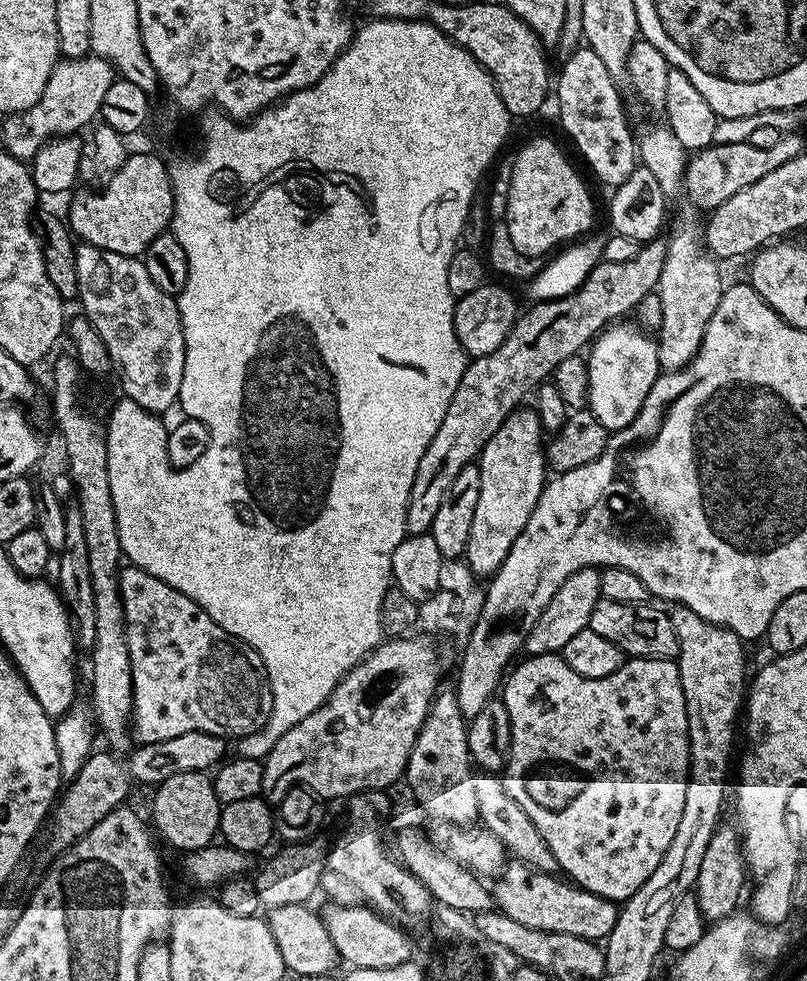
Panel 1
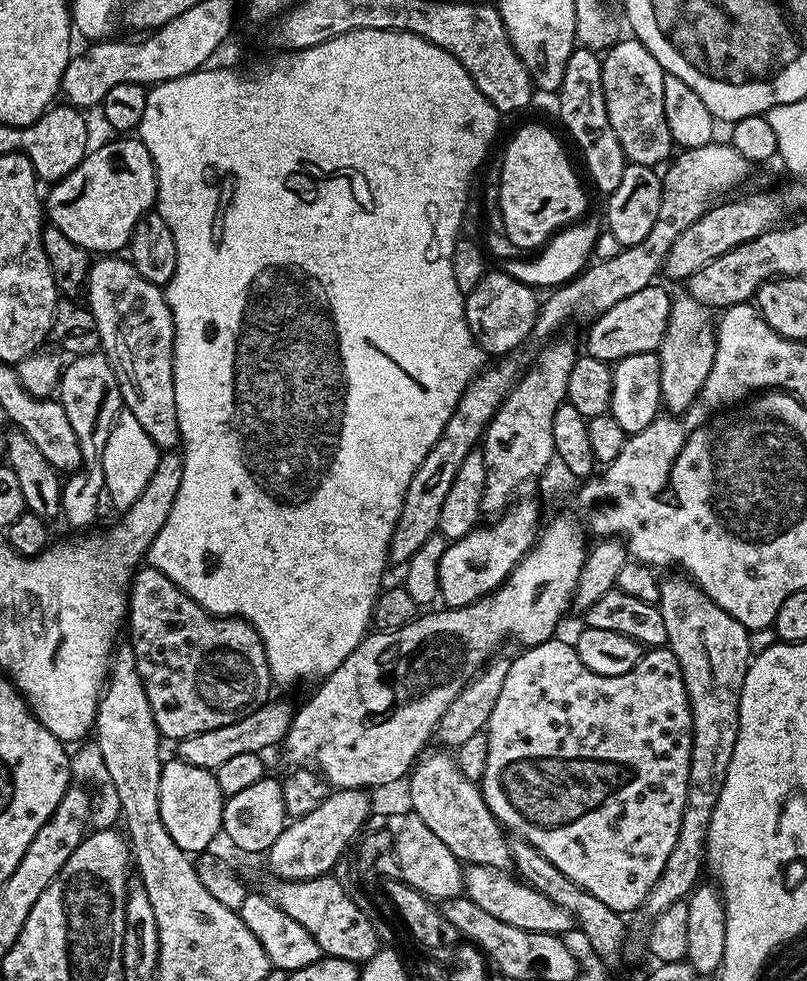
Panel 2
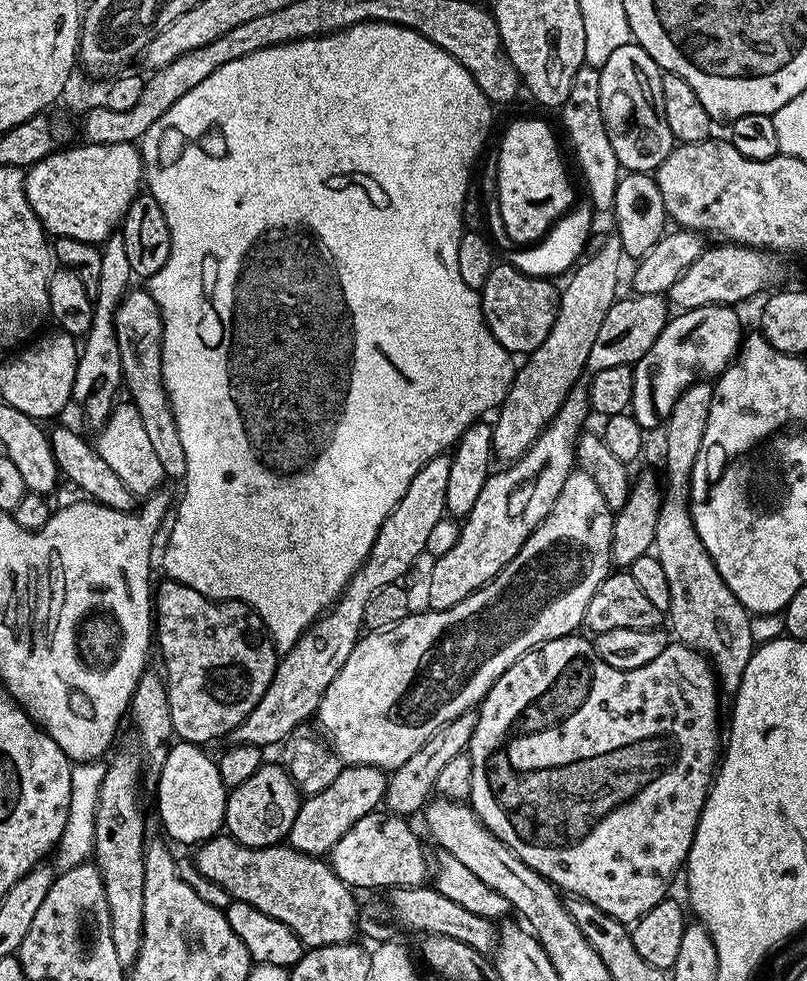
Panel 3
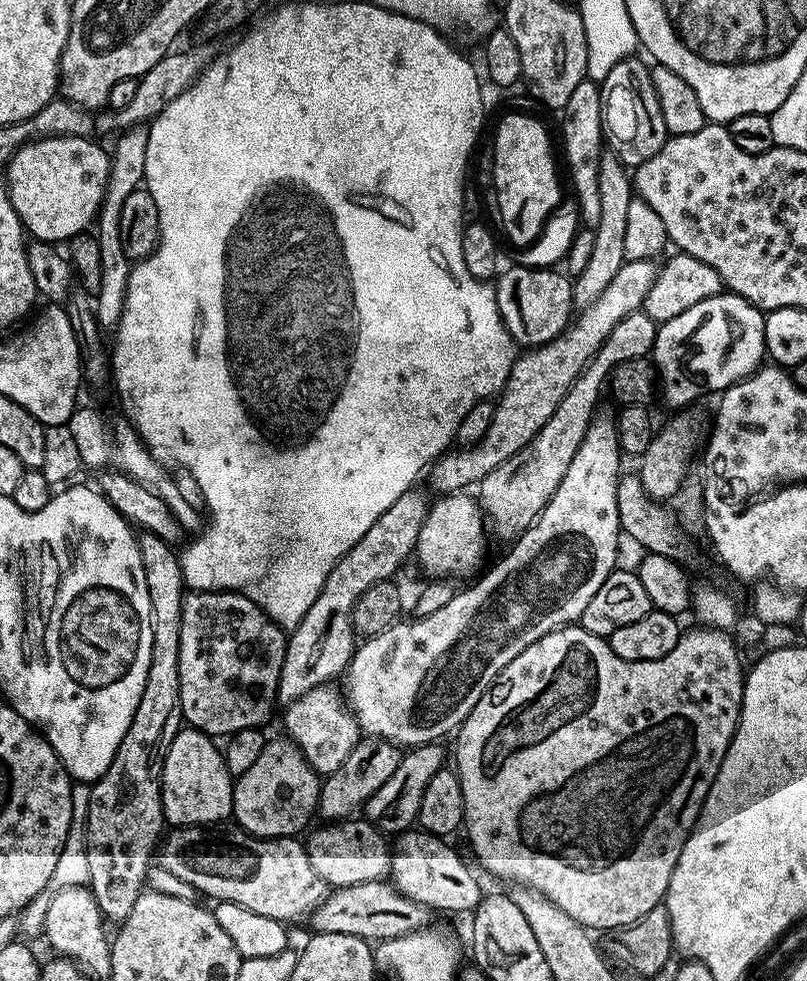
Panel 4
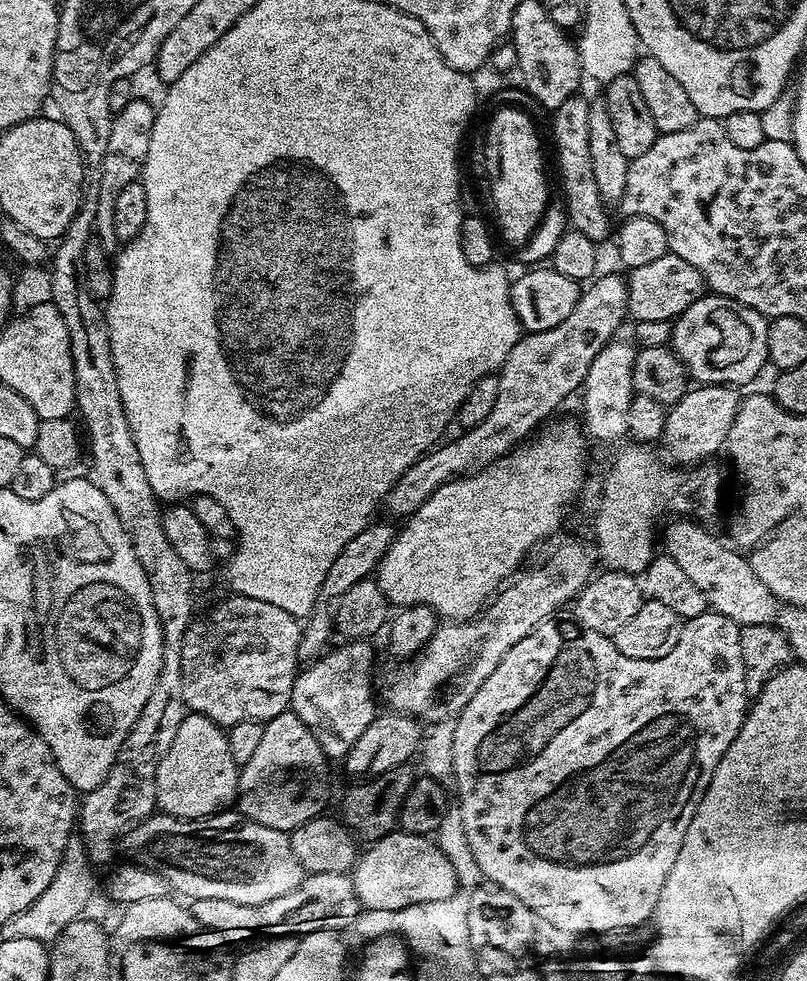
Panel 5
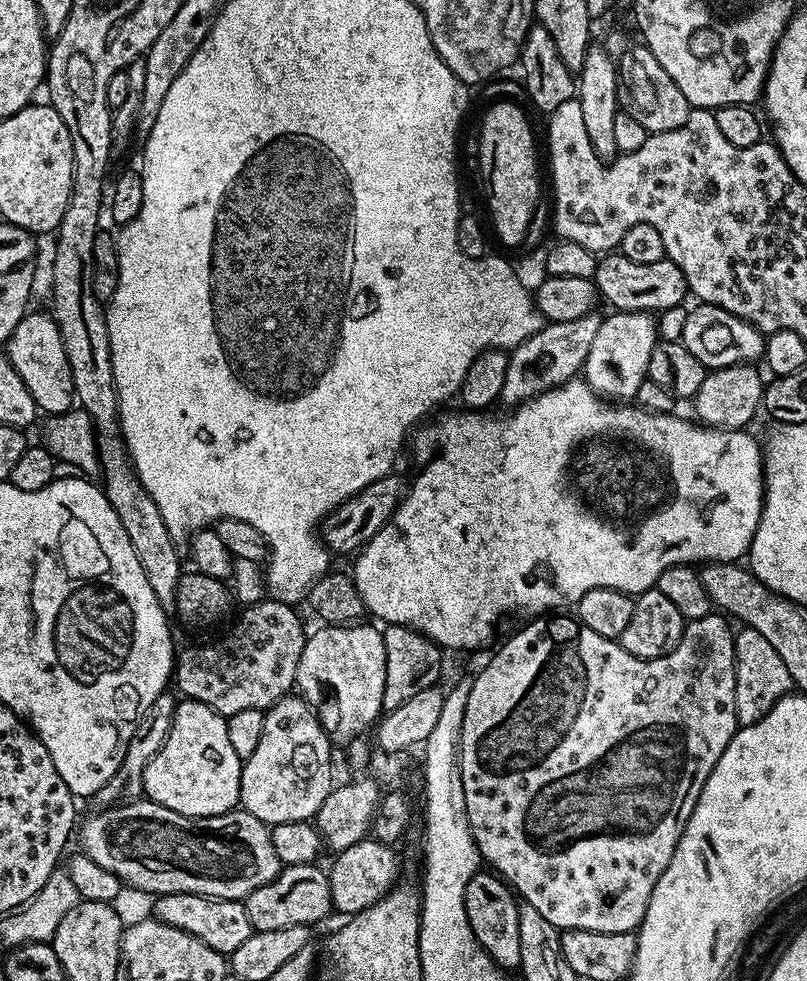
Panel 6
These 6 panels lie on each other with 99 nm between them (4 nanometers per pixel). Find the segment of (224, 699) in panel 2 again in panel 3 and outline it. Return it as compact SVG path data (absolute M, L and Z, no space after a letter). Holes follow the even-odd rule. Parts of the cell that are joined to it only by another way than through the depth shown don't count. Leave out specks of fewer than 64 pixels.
M167 578L161 581L154 588L154 644L164 655L162 675L168 687L172 730L185 744L208 746L219 736L227 737L258 706L276 672L276 645L250 606L237 600L211 600L185 584Z

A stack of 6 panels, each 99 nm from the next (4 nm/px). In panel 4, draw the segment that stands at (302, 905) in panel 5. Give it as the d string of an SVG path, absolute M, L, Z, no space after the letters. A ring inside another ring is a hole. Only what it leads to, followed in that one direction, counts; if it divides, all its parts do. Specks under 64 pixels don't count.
M375 880L345 888L332 888L324 901L310 913L310 921L313 933L354 934L369 942L379 942L427 929L430 924L428 916L430 910L426 906L406 898L391 883Z

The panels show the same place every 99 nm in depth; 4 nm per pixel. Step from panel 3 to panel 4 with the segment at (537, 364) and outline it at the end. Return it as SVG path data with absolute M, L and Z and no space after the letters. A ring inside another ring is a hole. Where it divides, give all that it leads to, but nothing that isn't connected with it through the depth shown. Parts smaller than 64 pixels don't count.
M601 151L596 175L598 194L595 203L595 207L600 208L600 213L596 216L596 224L594 223L594 246L586 270L582 270L582 274L572 280L572 303L577 309L594 302L594 298L598 298L598 294L602 294L602 290L606 290L606 286L613 281L614 274L622 270L626 260L626 217L630 211L630 202L634 199L632 180L628 175L629 169L612 151Z

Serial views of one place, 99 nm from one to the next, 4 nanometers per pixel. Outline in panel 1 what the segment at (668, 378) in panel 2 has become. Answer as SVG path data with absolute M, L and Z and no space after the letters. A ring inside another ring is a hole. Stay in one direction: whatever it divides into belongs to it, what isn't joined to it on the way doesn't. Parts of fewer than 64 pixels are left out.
M699 223L674 225L667 242L666 262L662 262L662 278L658 278L656 287L662 302L656 353L664 372L678 372L691 362L700 349L706 326L710 326L710 318L714 318L714 310L718 310L726 284L720 281L721 265L704 247Z

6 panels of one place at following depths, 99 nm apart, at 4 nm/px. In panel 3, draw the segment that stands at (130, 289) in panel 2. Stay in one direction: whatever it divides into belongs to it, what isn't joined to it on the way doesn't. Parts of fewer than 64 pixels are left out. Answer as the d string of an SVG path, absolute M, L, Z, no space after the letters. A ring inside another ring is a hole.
M131 289L116 308L115 334L118 338L119 353L122 355L124 384L130 392L129 399L142 417L149 441L153 444L154 454L162 465L169 481L183 481L188 473L188 455L178 438L178 422L174 422L172 403L168 401L168 391L164 388L161 368L161 350L164 338L164 320L160 308L147 289Z

